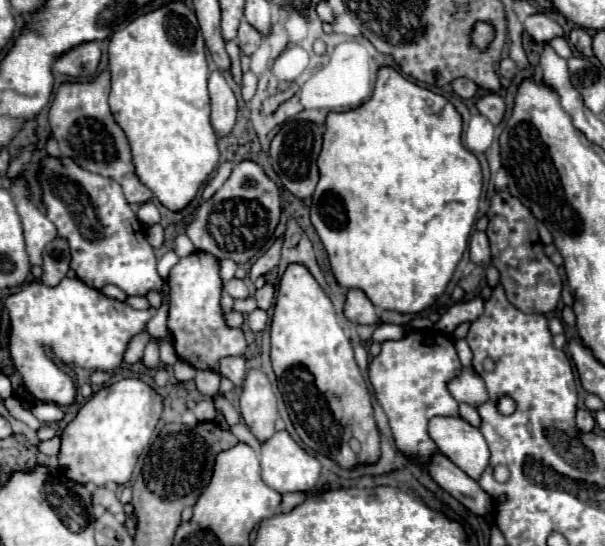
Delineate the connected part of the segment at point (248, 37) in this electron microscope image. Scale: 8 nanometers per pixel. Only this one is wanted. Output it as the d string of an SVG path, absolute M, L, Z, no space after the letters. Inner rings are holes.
M246 20L240 22L240 30L238 30L238 44L240 44L240 50L246 52L246 54L252 54L258 50L260 46L260 40L262 40L262 34L250 26Z

